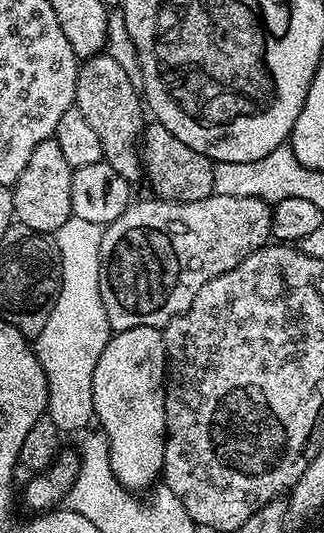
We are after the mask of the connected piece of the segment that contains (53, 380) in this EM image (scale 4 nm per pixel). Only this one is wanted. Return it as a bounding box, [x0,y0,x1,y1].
[35,214,111,433]

